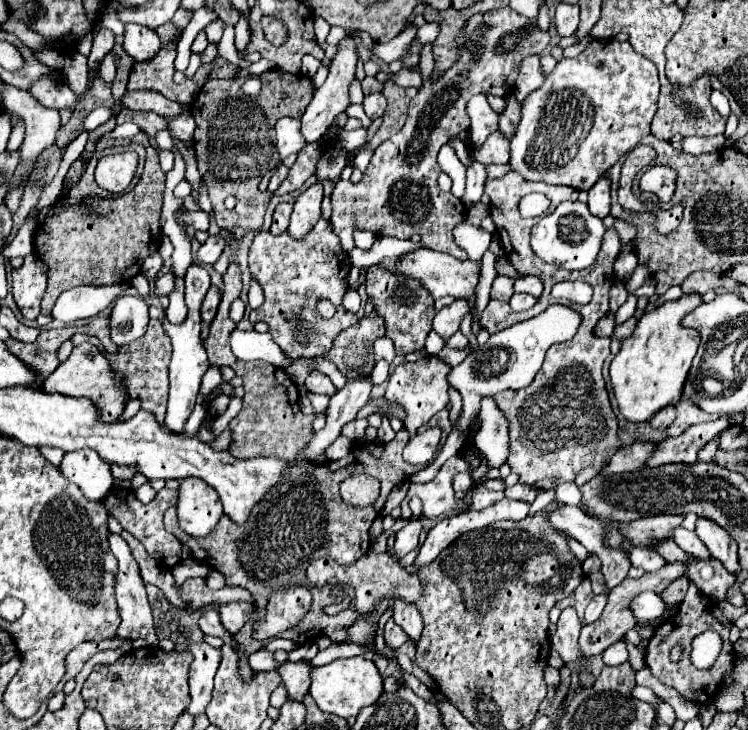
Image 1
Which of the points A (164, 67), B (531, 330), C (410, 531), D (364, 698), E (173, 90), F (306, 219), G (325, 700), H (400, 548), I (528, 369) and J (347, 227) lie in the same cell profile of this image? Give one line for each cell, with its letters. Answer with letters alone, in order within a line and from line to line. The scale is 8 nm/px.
A E
B I
C H
D G
F
J

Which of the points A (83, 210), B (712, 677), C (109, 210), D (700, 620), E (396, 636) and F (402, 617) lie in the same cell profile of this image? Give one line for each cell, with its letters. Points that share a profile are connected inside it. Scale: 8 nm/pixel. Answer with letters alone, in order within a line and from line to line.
A C
B D
E
F

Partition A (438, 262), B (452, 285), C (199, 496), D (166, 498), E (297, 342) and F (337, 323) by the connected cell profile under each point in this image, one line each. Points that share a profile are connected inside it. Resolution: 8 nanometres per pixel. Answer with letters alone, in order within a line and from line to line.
A B
C
D
E F

